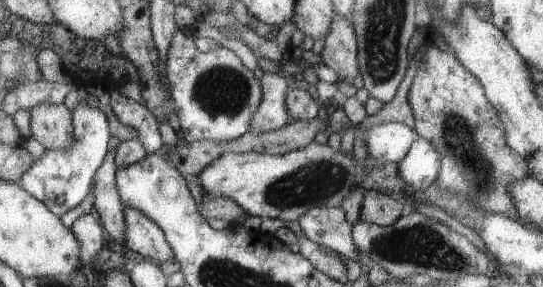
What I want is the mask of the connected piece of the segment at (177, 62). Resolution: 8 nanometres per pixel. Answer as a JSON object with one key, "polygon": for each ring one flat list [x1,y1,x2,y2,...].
{"polygon":[[180,28,174,35,167,59,167,77,169,90,173,97,179,118,183,139,188,144,202,140,215,142,234,142,239,137,251,131,252,114,259,107,263,98,263,84,242,59,226,47,218,46,209,52,202,52,196,47,195,37,188,30]]}

